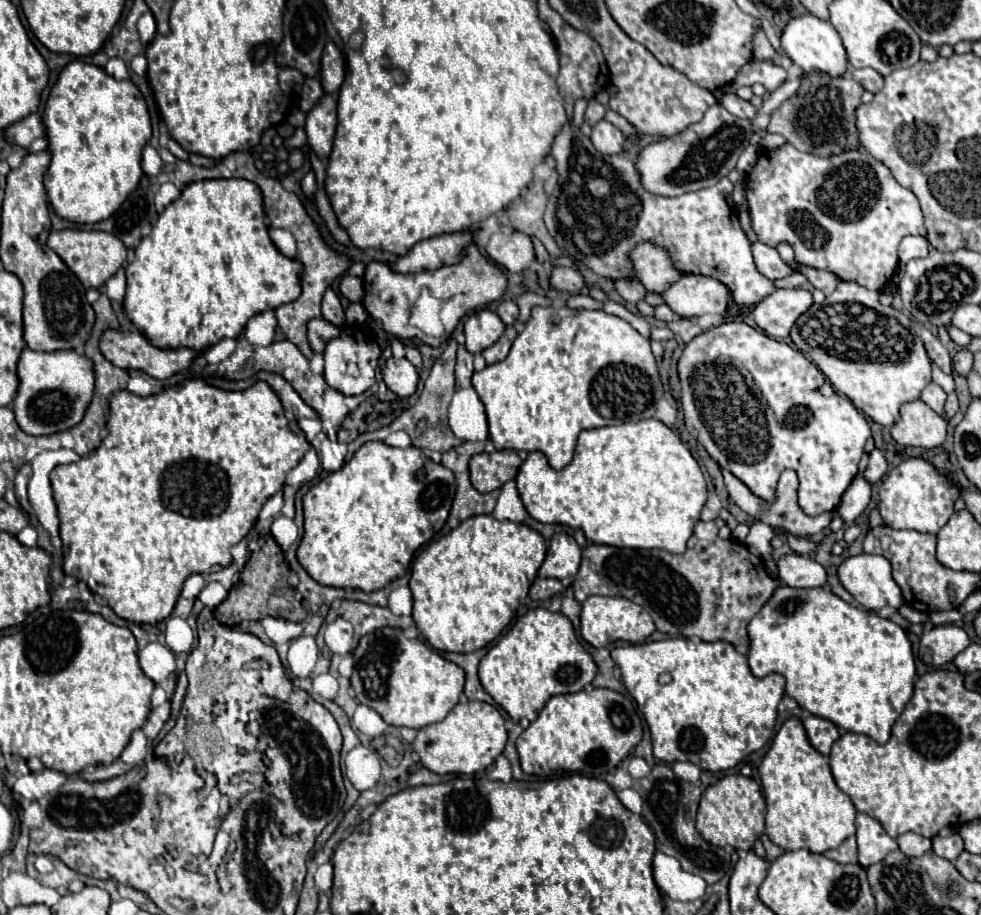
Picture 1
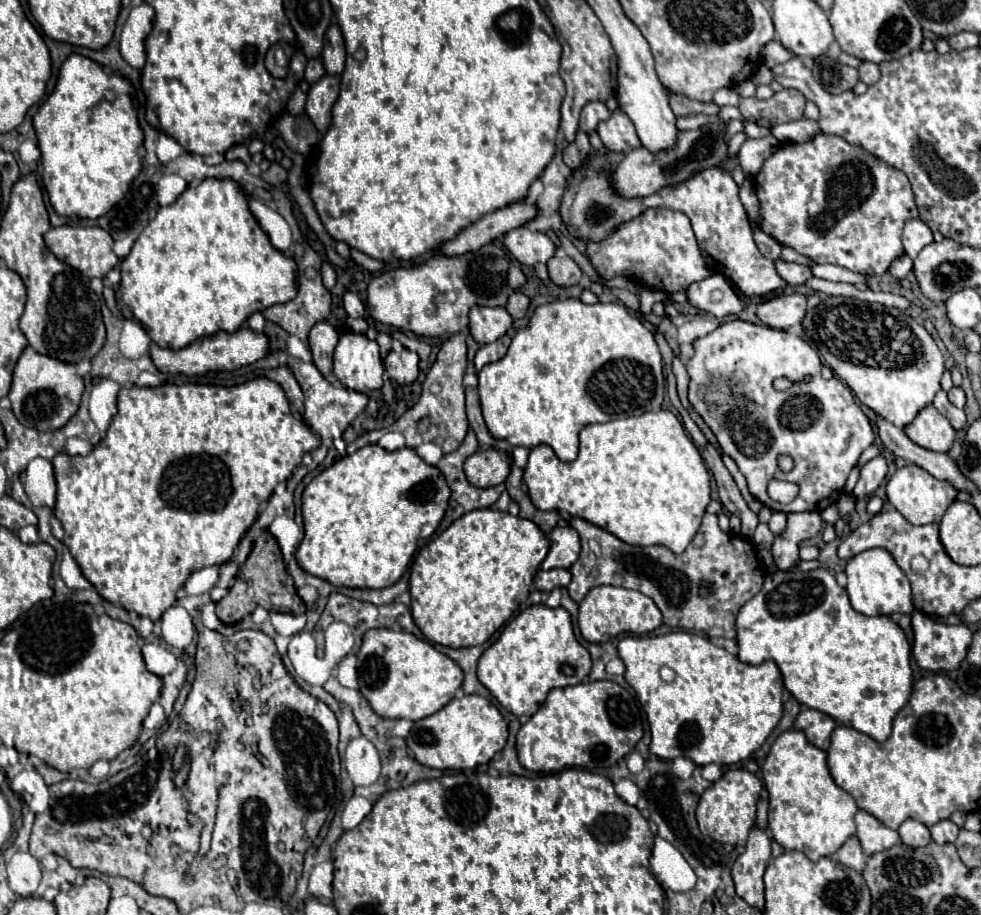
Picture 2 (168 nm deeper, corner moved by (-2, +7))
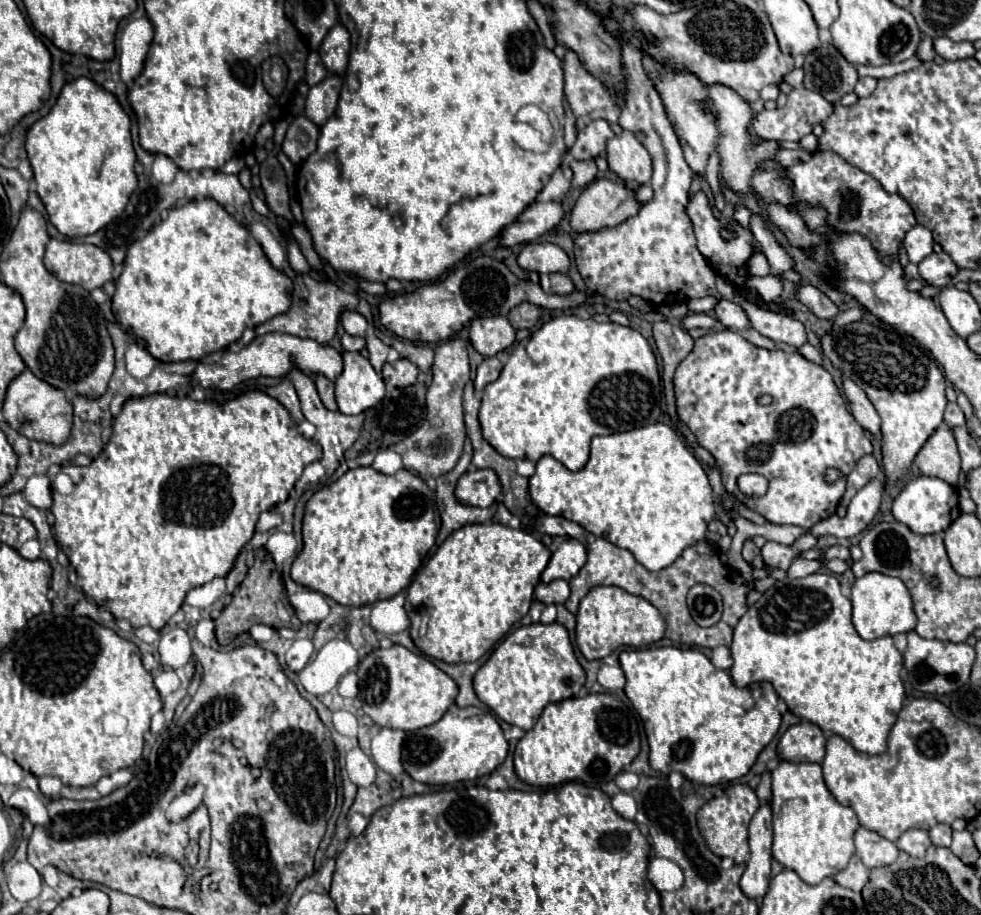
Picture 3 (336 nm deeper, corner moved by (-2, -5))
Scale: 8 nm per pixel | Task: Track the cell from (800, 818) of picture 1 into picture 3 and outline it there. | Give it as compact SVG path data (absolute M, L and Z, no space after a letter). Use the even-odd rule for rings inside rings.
M779 760L777 768L771 770L773 778L773 858L785 868L795 870L807 884L819 884L823 878L843 870L855 852L853 834L859 828L859 820L849 806L839 804L825 786L821 766L815 762L791 762Z

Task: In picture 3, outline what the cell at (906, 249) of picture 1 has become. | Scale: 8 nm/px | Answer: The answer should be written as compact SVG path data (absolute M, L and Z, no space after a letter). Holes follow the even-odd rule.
M917 224L907 232L907 236L903 240L903 246L907 250L909 262L919 264L925 256L929 256L933 252L933 236L927 228Z

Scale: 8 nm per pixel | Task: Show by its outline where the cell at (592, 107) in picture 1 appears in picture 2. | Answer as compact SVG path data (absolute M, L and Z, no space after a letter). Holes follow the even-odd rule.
M589 102L583 106L583 112L581 112L581 120L579 120L579 130L589 134L597 128L599 122L607 120L611 116L611 112L607 110L607 106L603 102Z

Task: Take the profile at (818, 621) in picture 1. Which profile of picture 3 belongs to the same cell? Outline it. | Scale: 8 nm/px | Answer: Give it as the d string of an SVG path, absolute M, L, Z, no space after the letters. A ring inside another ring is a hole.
M815 572L805 578L777 582L765 590L737 622L731 654L731 678L737 686L767 680L795 716L817 724L823 732L849 740L859 752L875 756L887 750L887 736L905 700L905 686L901 682L903 656L891 636L863 640L857 634L851 624L851 602L841 594L841 586L833 574Z

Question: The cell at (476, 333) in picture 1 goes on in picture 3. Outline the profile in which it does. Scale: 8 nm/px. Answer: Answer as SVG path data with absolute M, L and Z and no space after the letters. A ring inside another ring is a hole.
M505 316L475 318L469 326L469 340L483 356L495 356L515 342L515 330Z

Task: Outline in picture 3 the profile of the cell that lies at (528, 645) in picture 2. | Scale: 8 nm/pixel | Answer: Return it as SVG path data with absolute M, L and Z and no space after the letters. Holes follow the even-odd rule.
M539 622L511 632L477 670L473 686L479 700L485 702L501 720L531 730L533 720L539 718L547 704L579 696L585 678L585 670L577 662L567 628L559 622Z

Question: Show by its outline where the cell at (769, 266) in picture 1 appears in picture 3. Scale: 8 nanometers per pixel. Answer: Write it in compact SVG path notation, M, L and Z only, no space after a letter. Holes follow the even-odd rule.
M811 284L799 286L797 292L795 292L795 298L799 302L803 302L807 308L811 308L813 314L817 314L819 318L825 318L825 320L837 316L837 312L839 312L837 306L819 288L815 288Z

